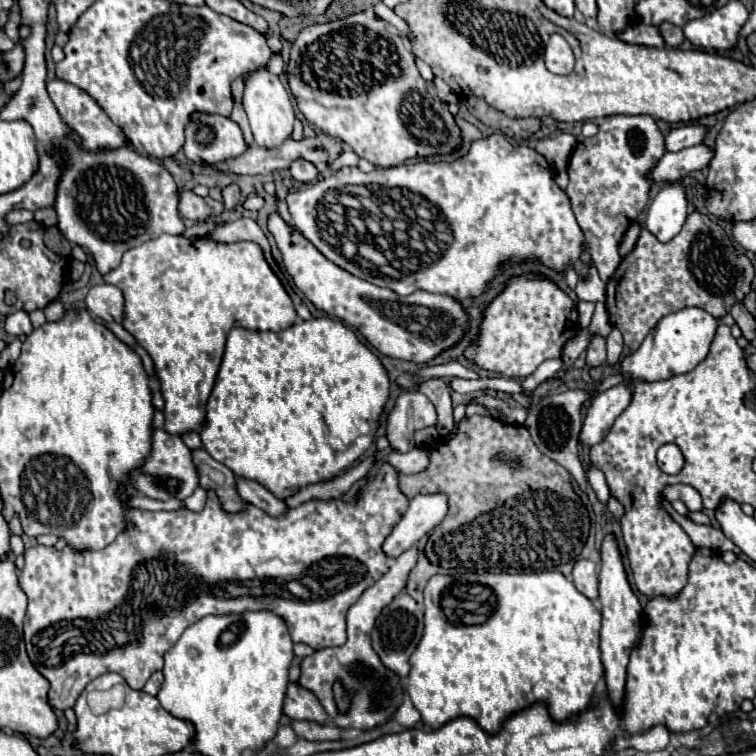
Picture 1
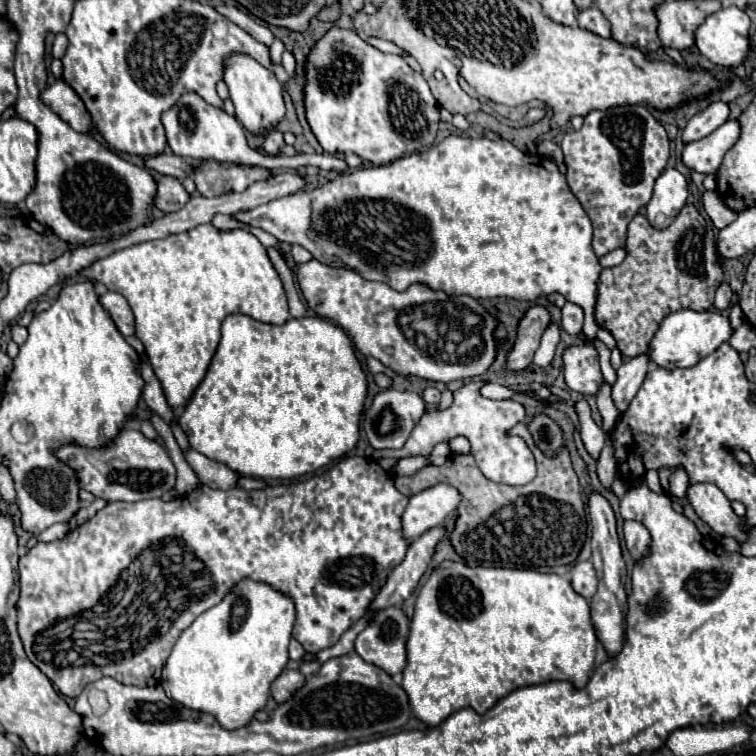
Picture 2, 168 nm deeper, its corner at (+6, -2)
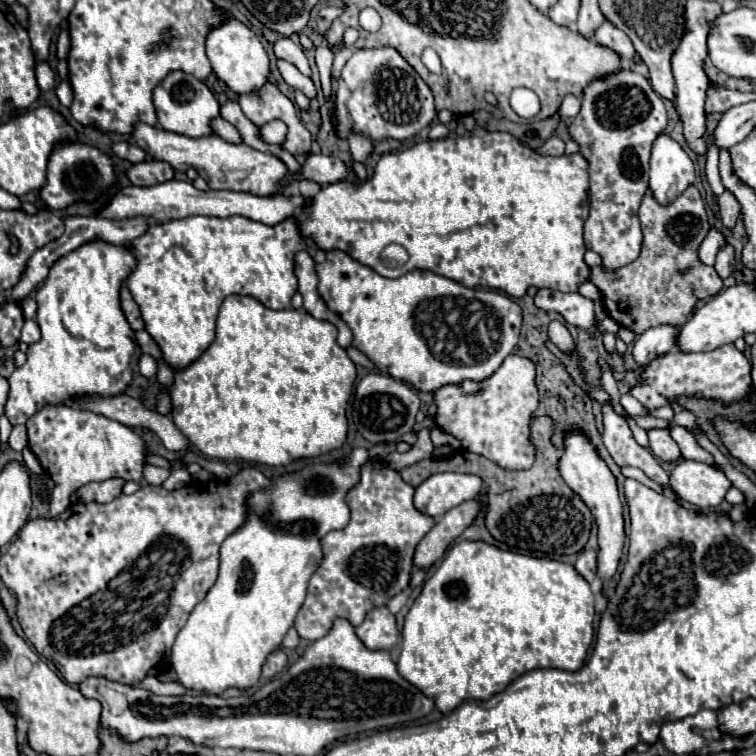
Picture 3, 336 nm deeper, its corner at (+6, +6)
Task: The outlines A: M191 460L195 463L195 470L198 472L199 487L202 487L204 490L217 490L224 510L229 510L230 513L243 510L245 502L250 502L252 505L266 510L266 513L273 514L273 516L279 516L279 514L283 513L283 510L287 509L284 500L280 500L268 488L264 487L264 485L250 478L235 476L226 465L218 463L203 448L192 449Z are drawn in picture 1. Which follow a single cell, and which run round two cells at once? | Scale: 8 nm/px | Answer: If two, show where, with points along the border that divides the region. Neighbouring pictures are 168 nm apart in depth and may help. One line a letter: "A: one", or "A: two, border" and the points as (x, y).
A: two, border (235, 476), (234, 490), (244, 502)

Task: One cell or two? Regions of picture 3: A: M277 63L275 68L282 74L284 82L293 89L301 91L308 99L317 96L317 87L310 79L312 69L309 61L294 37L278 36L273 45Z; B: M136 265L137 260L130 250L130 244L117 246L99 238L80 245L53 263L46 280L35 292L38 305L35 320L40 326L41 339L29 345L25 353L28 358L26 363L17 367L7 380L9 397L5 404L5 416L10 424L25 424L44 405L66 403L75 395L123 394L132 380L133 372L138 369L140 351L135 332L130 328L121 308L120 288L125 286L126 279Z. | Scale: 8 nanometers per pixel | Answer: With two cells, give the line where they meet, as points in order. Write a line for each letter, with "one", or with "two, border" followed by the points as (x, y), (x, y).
A: two, border (278, 59), (282, 58), (290, 62), (303, 74), (309, 76)
B: one

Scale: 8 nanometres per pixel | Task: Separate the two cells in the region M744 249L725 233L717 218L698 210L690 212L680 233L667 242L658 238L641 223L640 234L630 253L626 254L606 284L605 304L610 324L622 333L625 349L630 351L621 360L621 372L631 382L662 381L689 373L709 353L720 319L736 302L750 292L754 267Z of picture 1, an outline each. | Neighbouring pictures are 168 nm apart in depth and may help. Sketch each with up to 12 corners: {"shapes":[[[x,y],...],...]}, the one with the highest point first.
{"shapes":[[[717,218],[660,242],[642,222],[605,282],[610,324],[636,352],[658,321],[719,320],[753,263]],[[699,307],[667,314],[622,357],[631,382],[689,373],[719,319]]]}

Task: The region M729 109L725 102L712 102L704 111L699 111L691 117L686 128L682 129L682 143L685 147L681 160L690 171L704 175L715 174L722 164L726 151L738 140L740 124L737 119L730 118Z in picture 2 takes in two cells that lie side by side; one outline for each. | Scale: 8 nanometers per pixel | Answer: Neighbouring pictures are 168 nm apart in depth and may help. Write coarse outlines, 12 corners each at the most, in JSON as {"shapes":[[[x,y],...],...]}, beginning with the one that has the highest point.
{"shapes":[[[712,102],[688,120],[682,143],[699,141],[730,119],[729,105]],[[737,119],[687,143],[690,171],[715,174],[740,134]]]}

